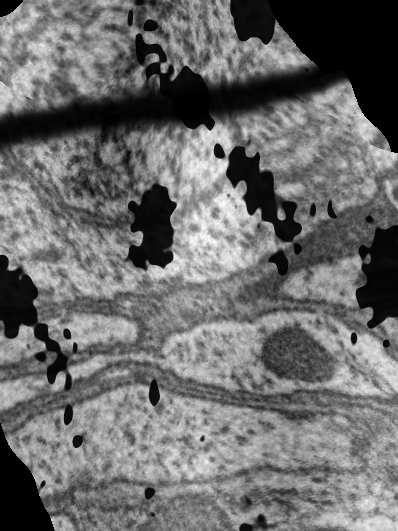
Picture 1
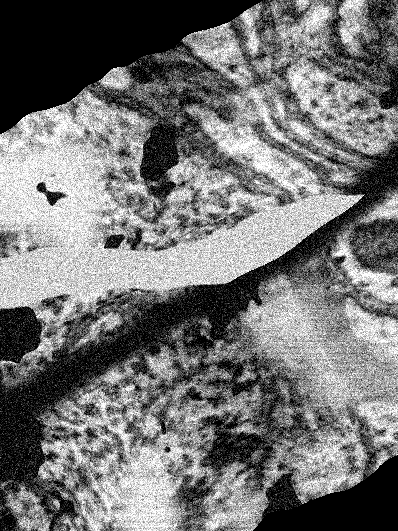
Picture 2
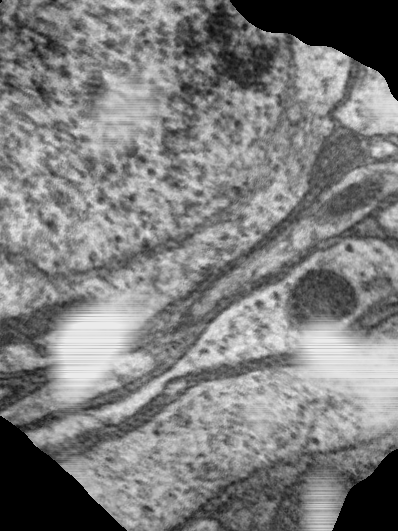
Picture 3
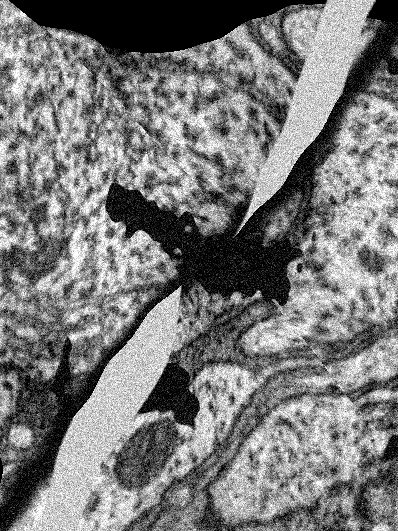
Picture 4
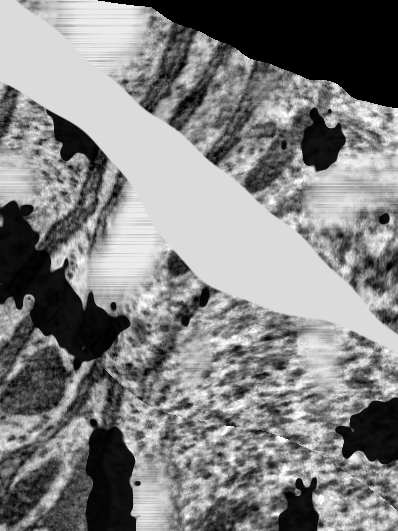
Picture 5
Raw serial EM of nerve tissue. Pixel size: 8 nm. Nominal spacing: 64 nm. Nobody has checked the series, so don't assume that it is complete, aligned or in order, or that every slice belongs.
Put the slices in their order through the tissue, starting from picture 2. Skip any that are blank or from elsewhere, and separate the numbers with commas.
2, 4, 1, 5, 3

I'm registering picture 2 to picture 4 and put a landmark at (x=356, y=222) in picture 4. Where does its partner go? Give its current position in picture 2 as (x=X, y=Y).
(x=137, y=203)

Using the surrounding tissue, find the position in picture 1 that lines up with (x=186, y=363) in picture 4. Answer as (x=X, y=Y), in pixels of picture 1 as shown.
(x=229, y=299)

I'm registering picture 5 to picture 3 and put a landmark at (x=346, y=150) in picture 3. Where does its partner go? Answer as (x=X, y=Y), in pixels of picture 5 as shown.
(x=72, y=522)

